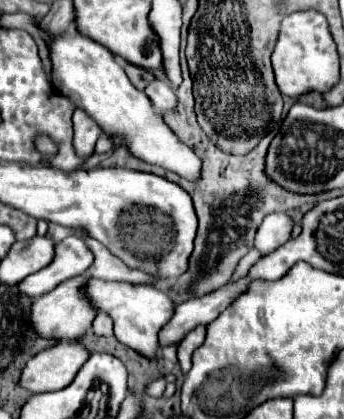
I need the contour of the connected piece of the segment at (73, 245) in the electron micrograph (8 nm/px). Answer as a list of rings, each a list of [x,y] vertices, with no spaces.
[[[69,236],[63,242],[55,244],[55,256],[51,264],[41,268],[39,272],[27,276],[17,284],[17,290],[29,298],[43,296],[57,288],[63,280],[81,276],[93,264],[93,254],[85,248],[85,242],[79,236]]]

